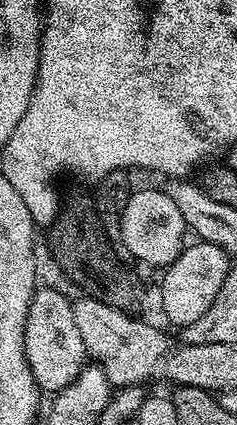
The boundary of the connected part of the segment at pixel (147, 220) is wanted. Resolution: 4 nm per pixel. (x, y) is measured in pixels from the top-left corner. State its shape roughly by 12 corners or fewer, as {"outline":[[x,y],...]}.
{"outline":[[136,189],[117,226],[127,250],[166,268],[188,233],[162,189]]}

